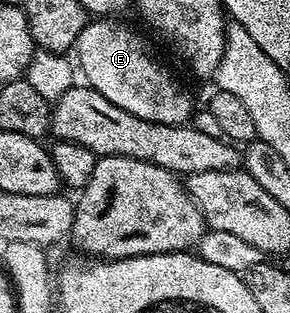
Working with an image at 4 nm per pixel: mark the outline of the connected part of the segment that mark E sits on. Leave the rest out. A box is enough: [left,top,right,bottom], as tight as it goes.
[73,18,196,124]

